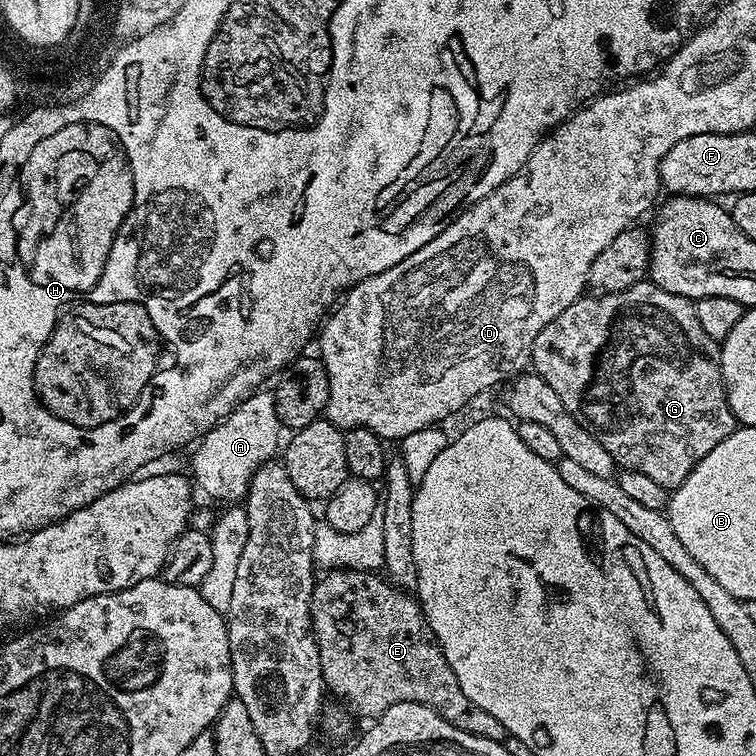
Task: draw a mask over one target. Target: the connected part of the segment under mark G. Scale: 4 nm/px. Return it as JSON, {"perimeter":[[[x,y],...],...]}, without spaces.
{"perimeter":[[[641,282],[621,292],[585,294],[566,306],[566,310],[562,310],[562,314],[558,314],[558,318],[554,318],[554,322],[550,322],[550,326],[546,326],[538,338],[534,338],[531,367],[535,375],[542,377],[554,389],[554,394],[562,398],[562,406],[566,406],[566,410],[570,410],[570,414],[574,414],[574,418],[578,418],[578,422],[582,422],[582,426],[586,426],[586,430],[590,430],[590,434],[602,442],[602,447],[621,469],[638,470],[669,490],[682,486],[694,466],[698,466],[698,462],[702,462],[702,458],[706,458],[706,454],[710,454],[718,442],[722,442],[738,427],[720,373],[720,344],[712,340],[706,330],[702,330],[693,301],[687,300],[685,296],[670,294],[651,282]]]}

